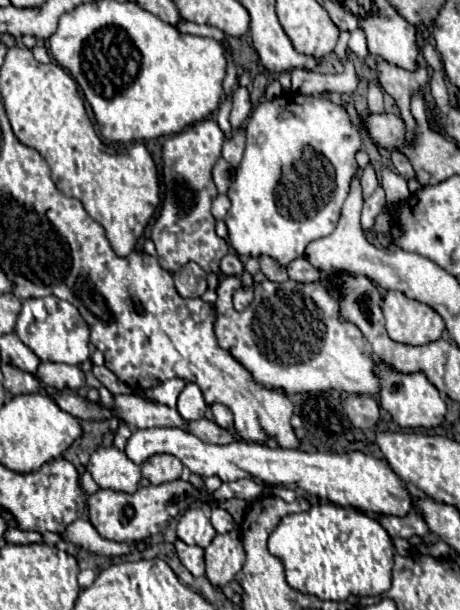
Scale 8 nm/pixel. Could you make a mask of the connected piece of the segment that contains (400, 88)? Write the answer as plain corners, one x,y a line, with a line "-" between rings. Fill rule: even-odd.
418,30
418,50
420,50
420,56
418,56
418,66
416,70
404,70
400,66
394,66
386,60
378,60
376,62
376,70
378,70
378,80
380,80
380,86
396,100
398,108
400,108
400,114
402,114
402,120
406,122
406,126
412,124
412,114
410,114
410,98
414,94
414,90
420,90
422,94
422,88
424,84
428,82
428,64
422,56
422,32

